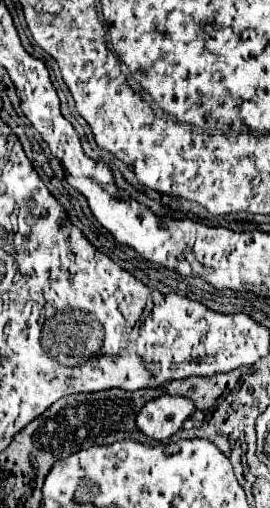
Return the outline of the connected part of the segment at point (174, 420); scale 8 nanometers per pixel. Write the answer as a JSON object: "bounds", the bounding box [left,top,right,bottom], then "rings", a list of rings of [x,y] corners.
{"bounds":[135,395,193,441],"rings":[[[161,395],[139,411],[135,423],[137,429],[157,441],[163,441],[171,437],[175,431],[181,429],[183,421],[193,413],[193,401],[185,397],[173,397],[173,395]]]}

